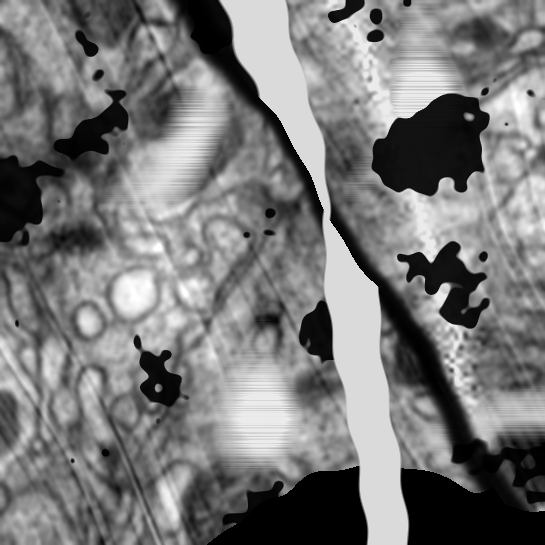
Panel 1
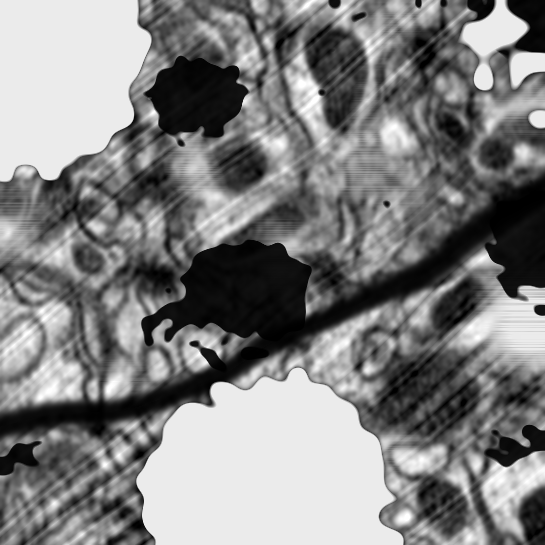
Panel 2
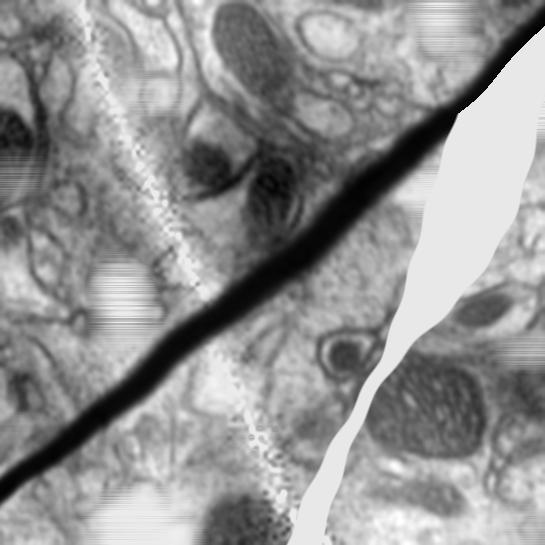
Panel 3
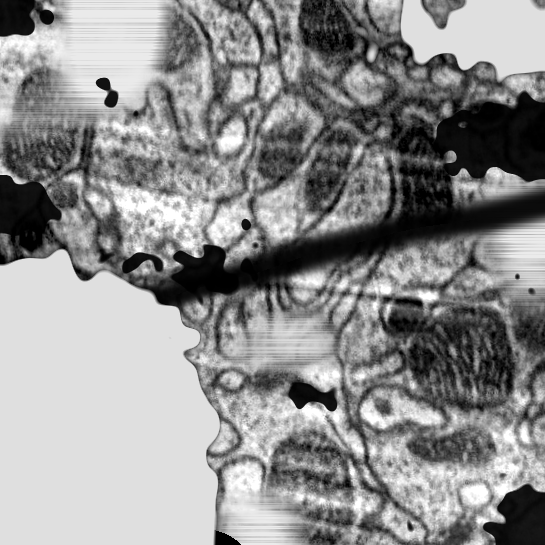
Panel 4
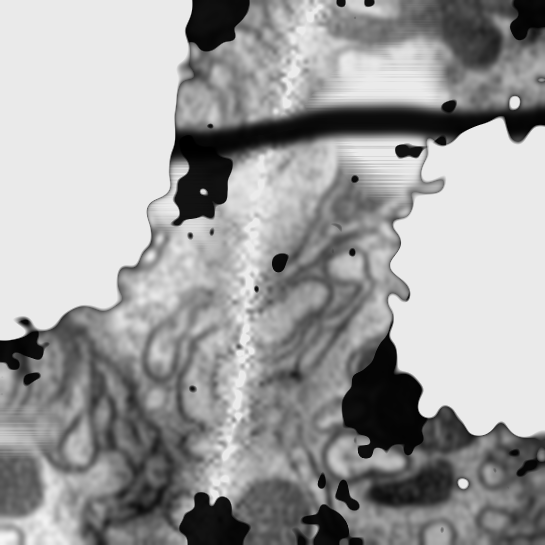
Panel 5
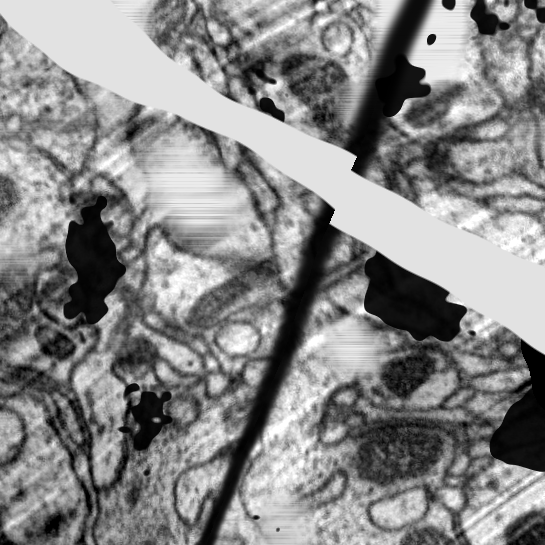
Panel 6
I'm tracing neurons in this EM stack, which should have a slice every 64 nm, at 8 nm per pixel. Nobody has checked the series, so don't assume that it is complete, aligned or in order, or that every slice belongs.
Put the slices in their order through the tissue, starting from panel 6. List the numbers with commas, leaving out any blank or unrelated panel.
6, 2, 1, 3, 4, 5

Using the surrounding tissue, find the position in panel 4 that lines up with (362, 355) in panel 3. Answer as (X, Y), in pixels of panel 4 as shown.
(423, 313)

